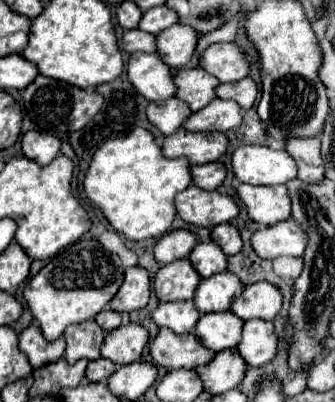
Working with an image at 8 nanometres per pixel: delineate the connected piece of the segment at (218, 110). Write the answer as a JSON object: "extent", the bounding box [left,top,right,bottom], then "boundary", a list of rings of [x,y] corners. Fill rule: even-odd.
{"extent":[184,99,242,131],"boundary":[[[214,99],[204,109],[192,113],[184,123],[188,131],[230,131],[242,123],[242,107],[236,101]]]}

